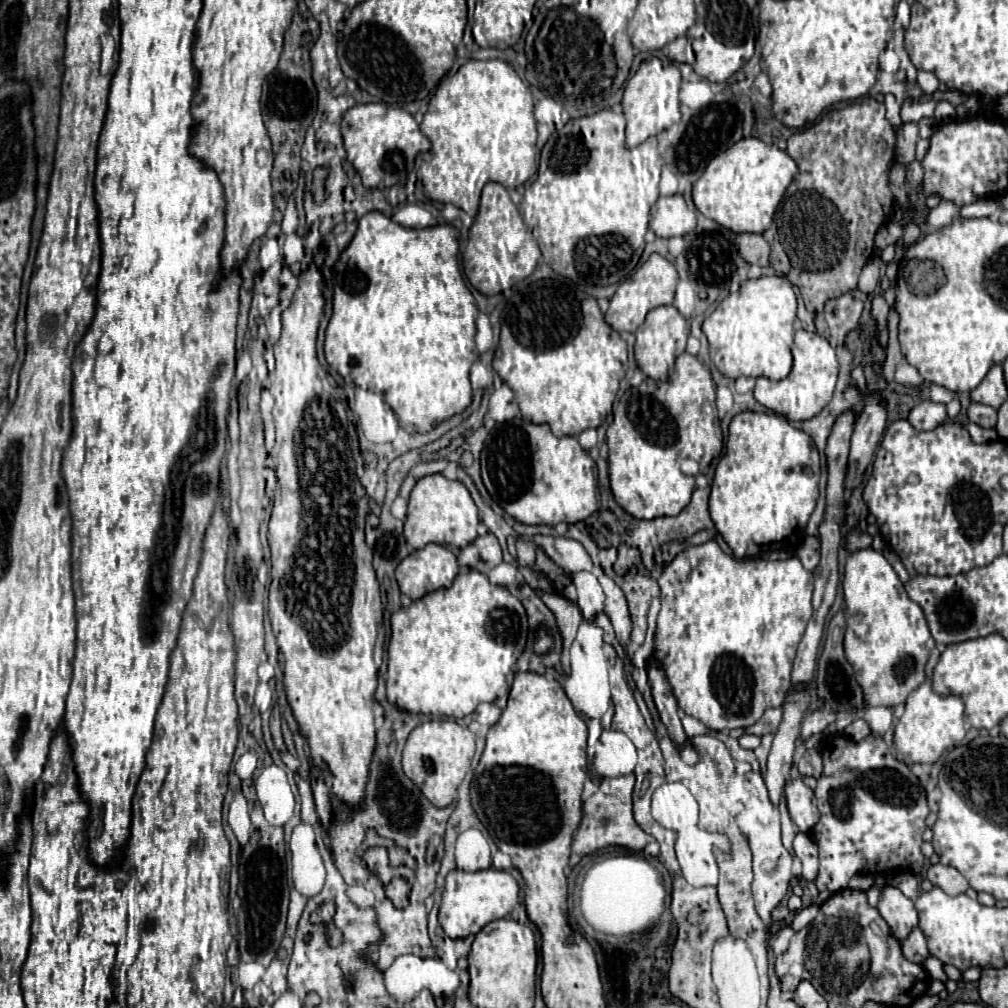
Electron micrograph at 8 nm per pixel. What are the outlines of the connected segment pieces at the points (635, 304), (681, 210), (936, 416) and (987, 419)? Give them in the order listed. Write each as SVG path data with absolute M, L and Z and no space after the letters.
M651 254L651 258L625 282L619 284L615 296L611 298L609 310L605 314L607 324L617 330L617 332L635 332L643 322L645 322L645 314L657 306L667 306L673 304L675 298L675 288L679 282L679 274L675 264L671 264L667 258L663 258L661 254Z
M681 194L675 196L661 196L655 206L651 208L649 228L659 238L671 238L671 236L685 236L689 234L697 224L695 212L691 212L683 200Z
M921 400L911 412L909 412L909 424L915 430L933 430L941 426L947 420L945 404L935 404L931 400Z
M971 404L967 410L967 416L971 422L975 422L983 428L995 428L997 426L997 410L993 410L985 404Z

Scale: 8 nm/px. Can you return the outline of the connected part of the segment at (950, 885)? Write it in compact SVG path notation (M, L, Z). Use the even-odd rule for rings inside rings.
M933 864L927 870L927 878L933 882L933 886L939 886L943 892L957 896L963 894L969 884L967 880L953 868L953 866L943 866L943 864Z

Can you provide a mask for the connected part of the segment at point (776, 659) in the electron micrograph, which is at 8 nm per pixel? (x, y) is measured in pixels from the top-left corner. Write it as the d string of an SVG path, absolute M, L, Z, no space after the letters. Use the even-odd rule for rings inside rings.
M715 540L688 546L678 555L664 568L666 570L658 581L662 606L655 632L655 658L665 668L673 694L685 714L697 718L709 730L747 728L755 724L767 708L781 706L787 690L791 688L797 646L813 616L813 572L803 568L797 556L769 562L737 562ZM681 562L689 564L689 580L685 576L685 584L681 584L681 588L669 588L673 574L683 570Z

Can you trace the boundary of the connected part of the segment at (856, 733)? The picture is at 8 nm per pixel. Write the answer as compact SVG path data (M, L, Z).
M859 718L859 720L851 722L851 724L845 728L845 734L847 734L849 738L853 738L853 740L863 740L865 736L871 734L871 728L869 728L869 724L867 724L863 718Z

